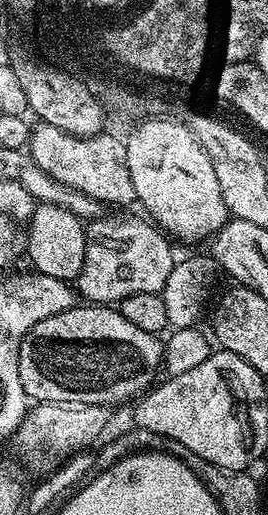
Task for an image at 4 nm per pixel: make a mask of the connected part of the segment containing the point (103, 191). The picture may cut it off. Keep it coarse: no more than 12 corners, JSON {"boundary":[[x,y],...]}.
{"boundary":[[39,121],[28,152],[52,180],[136,202],[126,143]]}

